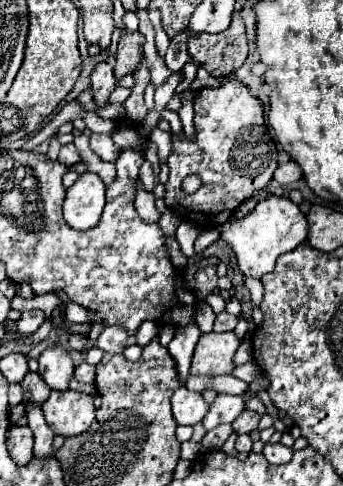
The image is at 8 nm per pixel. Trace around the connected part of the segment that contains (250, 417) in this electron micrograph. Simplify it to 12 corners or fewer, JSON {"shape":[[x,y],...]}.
{"shape":[[243,409],[233,421],[237,435],[257,429],[259,413]]}

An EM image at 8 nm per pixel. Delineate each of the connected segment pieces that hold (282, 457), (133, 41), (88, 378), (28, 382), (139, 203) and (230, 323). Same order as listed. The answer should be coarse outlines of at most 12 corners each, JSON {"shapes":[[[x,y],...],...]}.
{"shapes":[[[267,443],[263,455],[271,465],[285,465],[293,451],[281,443]],[[121,31],[115,77],[123,77],[143,59],[145,37]],[[89,363],[75,367],[75,379],[95,381],[95,367]],[[33,371],[23,377],[23,401],[47,401],[47,383]],[[143,189],[135,197],[135,209],[145,223],[157,223],[155,197]],[[227,311],[217,313],[213,331],[233,331],[237,317]]]}

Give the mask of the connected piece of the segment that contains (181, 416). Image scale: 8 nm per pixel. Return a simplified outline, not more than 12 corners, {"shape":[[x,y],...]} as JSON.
{"shape":[[181,385],[173,393],[179,425],[201,423],[209,405],[201,393]]}

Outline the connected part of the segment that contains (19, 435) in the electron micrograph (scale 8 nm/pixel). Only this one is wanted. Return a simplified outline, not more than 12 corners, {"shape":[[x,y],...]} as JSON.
{"shape":[[11,425],[7,449],[17,465],[33,457],[29,427]]}

